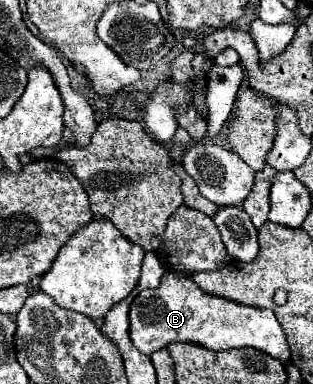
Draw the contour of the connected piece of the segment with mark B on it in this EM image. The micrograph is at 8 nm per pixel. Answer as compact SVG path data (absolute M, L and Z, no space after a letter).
M164 273L162 283L154 289L144 289L136 295L130 307L130 339L132 345L144 355L168 347L174 341L198 343L212 351L234 347L254 347L282 363L288 363L290 349L284 331L270 309L246 307L216 295L206 295L198 289L192 277Z

